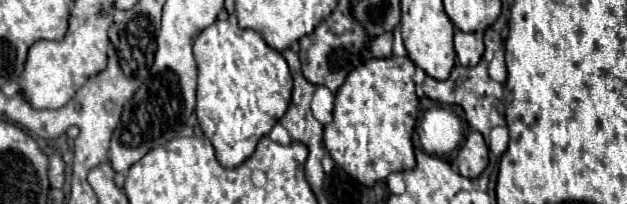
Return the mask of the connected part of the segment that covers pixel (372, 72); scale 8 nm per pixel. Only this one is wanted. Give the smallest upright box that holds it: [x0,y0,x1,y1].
[325,57,419,187]

